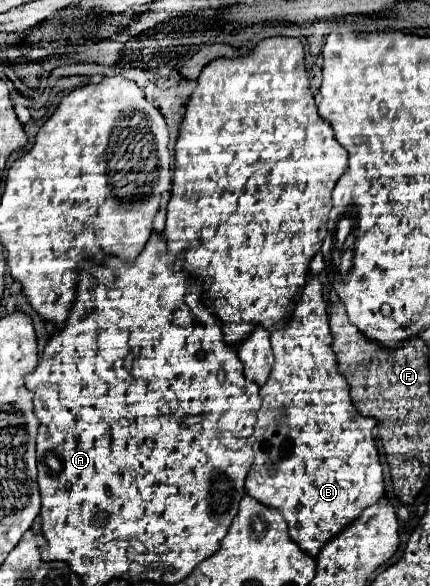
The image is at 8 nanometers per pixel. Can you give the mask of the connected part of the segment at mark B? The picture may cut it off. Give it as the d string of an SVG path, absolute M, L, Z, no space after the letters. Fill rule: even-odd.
M312 278L300 302L294 308L292 320L272 332L274 366L268 382L260 388L262 408L254 426L254 464L246 478L246 494L268 508L278 508L288 524L288 536L312 558L318 556L326 540L340 534L348 524L358 520L362 512L384 496L382 464L374 440L374 418L358 414L350 400L350 386L338 372L338 362L332 352L332 334L328 328L328 304L322 298L322 284Z

